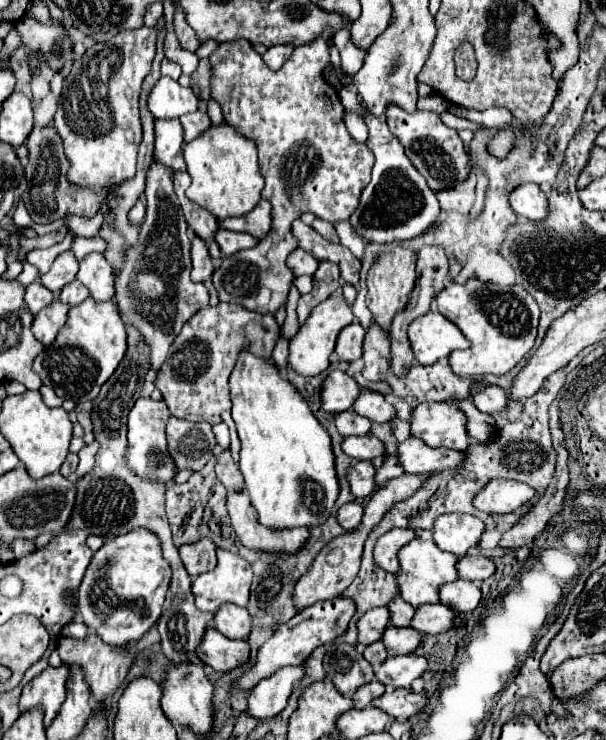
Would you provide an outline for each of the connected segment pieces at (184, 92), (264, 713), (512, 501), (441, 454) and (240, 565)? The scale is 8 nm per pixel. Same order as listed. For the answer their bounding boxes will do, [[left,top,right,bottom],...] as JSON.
[[148,78,198,118],[248,664,304,720],[474,480,536,514],[398,436,468,474],[192,548,252,614]]

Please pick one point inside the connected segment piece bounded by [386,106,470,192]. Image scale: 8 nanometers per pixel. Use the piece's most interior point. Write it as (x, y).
(436, 150)

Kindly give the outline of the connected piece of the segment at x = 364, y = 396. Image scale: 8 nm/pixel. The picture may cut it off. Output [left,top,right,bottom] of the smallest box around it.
[354,392,396,422]

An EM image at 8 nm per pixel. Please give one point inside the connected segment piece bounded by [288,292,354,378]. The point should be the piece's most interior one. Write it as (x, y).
(310, 350)

